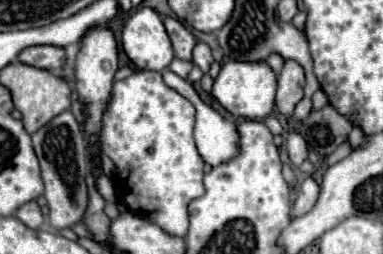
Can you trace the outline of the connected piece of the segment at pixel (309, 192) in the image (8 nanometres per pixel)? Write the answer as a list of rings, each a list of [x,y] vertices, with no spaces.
[[[306,177],[296,187],[296,201],[294,201],[294,207],[292,207],[292,215],[294,217],[300,217],[300,215],[308,213],[314,207],[314,203],[318,199],[318,193],[320,193],[318,183],[312,177]]]

